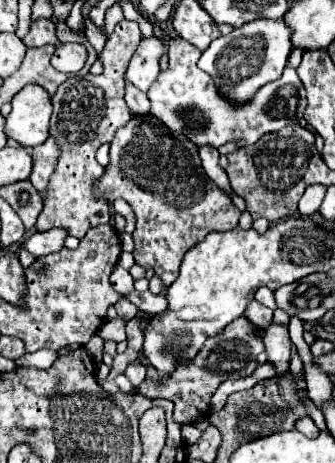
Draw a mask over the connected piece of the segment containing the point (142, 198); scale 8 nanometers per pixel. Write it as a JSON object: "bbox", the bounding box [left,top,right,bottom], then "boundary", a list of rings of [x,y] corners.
{"bbox":[93,114,241,288],"boundary":[[[153,114],[133,116],[123,128],[117,130],[111,142],[111,162],[107,164],[103,176],[93,182],[93,194],[105,198],[109,204],[117,198],[123,198],[127,204],[131,204],[137,216],[133,236],[135,262],[143,268],[153,268],[155,274],[165,282],[165,288],[179,276],[179,264],[191,246],[201,242],[209,232],[235,228],[241,216],[233,200],[205,176],[199,160],[199,148],[185,140],[185,136],[175,138],[173,132],[169,132],[169,128],[165,128]]]}

